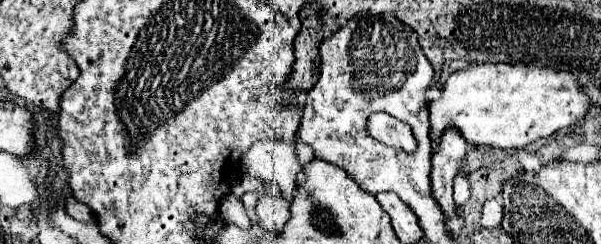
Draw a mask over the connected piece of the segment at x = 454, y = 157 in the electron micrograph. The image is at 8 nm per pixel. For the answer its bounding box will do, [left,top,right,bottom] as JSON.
[431,131,469,217]

